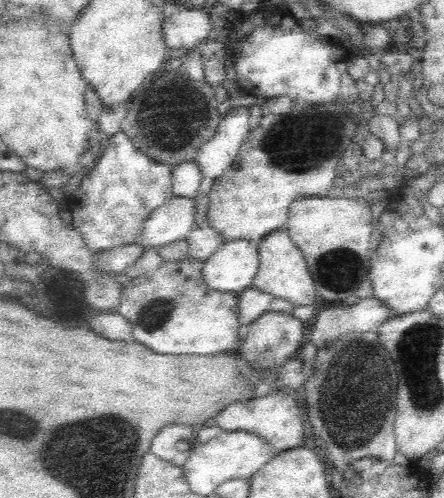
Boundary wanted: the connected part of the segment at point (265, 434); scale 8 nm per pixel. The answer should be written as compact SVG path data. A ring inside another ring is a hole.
M261 392L255 398L230 404L214 420L221 430L228 432L242 430L256 435L258 439L264 440L268 447L272 447L274 453L303 446L302 442L306 438L306 433L303 429L304 421L306 421L304 410L301 410L301 406L297 404L295 393L291 392Z

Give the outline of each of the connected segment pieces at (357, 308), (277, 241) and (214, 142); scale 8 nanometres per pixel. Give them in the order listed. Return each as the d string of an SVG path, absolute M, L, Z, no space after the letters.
M373 296L352 305L328 306L315 316L316 321L308 331L308 337L316 348L322 348L346 332L376 331L392 315L389 308Z
M286 227L284 230L267 234L257 245L259 265L251 286L274 298L286 299L294 306L312 305L314 298L317 297L315 282L308 270L306 259L289 238Z
M249 107L226 108L212 138L205 142L195 156L195 163L204 178L218 178L236 158L241 144L251 131L248 126Z

